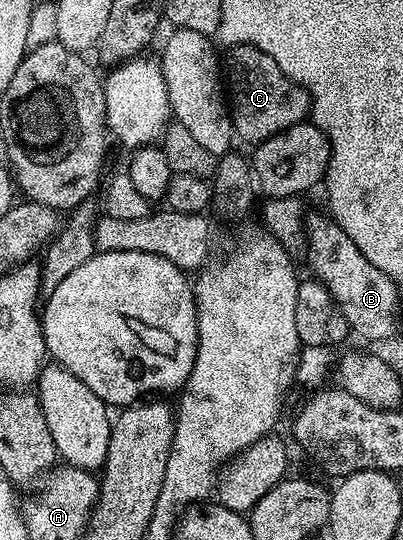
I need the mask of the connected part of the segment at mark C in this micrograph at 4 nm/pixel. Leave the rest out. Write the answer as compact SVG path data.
M249 44L233 45L226 56L226 88L233 133L257 144L292 125L303 123L311 111L311 96L265 51Z

